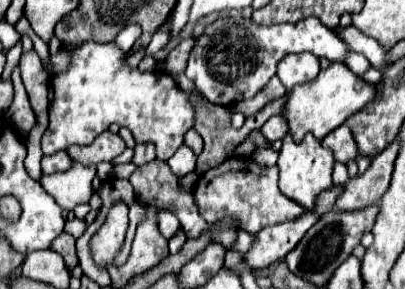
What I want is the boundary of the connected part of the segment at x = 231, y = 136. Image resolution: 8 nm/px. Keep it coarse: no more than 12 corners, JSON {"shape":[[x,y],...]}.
{"shape":[[189,94],[195,130],[205,148],[195,172],[203,174],[227,156],[253,130],[281,113],[287,95],[272,101],[239,130],[229,108]]}

